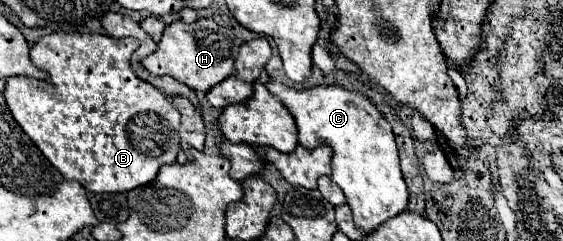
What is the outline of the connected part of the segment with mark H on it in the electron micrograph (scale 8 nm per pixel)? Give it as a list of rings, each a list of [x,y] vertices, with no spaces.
[[[205,18],[195,20],[191,24],[177,20],[165,28],[163,38],[157,44],[157,50],[151,56],[143,58],[141,64],[153,76],[171,76],[187,84],[191,90],[207,92],[215,84],[235,74],[237,50],[239,50],[239,42],[235,40],[235,34],[229,28],[223,28],[217,22]]]

